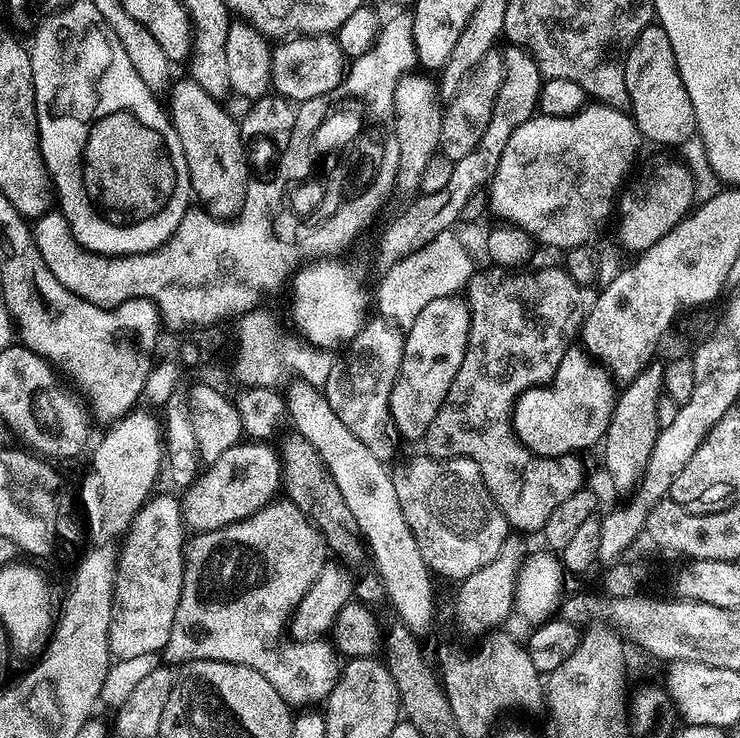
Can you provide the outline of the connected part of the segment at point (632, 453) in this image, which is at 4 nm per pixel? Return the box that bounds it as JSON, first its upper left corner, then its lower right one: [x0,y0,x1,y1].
[602,362,664,493]

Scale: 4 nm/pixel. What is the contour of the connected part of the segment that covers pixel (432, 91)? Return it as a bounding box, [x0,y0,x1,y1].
[390,74,442,185]

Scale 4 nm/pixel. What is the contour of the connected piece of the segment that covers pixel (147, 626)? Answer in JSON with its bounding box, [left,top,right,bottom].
[108,494,186,660]

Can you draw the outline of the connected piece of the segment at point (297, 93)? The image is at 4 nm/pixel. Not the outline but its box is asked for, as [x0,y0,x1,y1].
[272,34,346,102]

